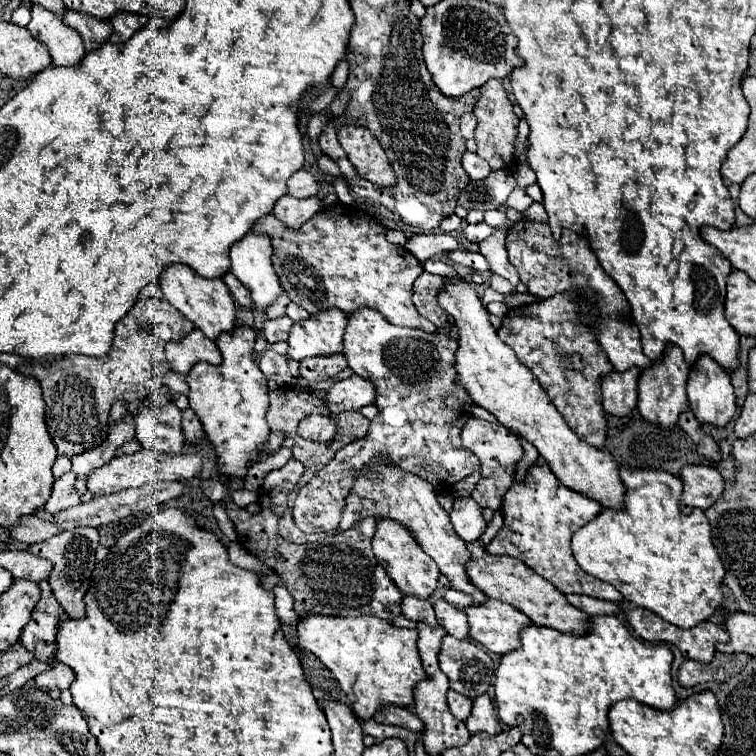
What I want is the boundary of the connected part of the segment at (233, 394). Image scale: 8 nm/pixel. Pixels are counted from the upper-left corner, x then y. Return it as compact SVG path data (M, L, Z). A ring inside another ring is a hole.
M240 324L216 340L222 354L222 362L218 366L200 362L188 372L190 408L202 420L204 432L220 458L220 472L226 476L244 478L246 464L256 462L258 450L268 442L270 434L264 418L268 410L268 380L254 362L254 340L256 330L248 324Z

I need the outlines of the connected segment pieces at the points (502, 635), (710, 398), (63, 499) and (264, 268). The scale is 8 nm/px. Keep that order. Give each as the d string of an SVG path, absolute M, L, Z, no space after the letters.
M488 598L482 604L472 604L464 608L468 616L470 636L486 646L494 654L504 654L518 646L518 632L530 618L516 610L514 606Z
M700 354L690 368L688 400L702 424L726 426L736 412L730 374L708 354Z
M72 471L56 478L56 482L52 486L52 496L48 498L48 502L44 506L50 514L80 503L80 496L74 486L76 479L77 477Z
M248 232L230 250L230 260L232 274L252 294L254 310L266 310L278 300L282 288L270 264L270 240L266 240L266 236L254 236L254 232Z

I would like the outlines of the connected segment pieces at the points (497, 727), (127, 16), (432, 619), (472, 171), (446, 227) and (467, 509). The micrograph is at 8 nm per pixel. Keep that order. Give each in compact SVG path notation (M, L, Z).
M482 694L478 698L474 698L474 706L472 706L472 714L466 720L466 726L472 734L478 732L488 732L488 734L498 734L502 730L502 724L496 716L496 710L492 706L492 700L488 694Z
M118 12L114 18L110 18L112 24L112 34L110 34L110 42L118 44L118 42L126 42L136 30L144 28L150 16L146 14L132 14L132 12Z
M404 596L402 598L402 614L410 620L416 620L416 622L426 622L430 626L438 624L436 622L436 616L434 616L434 608L428 600L424 598L418 598L418 596Z
M464 152L462 166L464 166L464 170L468 172L468 176L472 180L482 180L482 178L486 178L490 174L490 164L484 158L480 158L478 154L474 154L474 152Z
M450 214L448 218L444 218L442 222L440 222L440 230L442 232L458 232L462 228L462 220L456 216L456 214Z
M470 496L468 498L458 498L454 502L452 512L450 512L450 520L452 520L458 536L464 542L478 540L486 530L482 508Z

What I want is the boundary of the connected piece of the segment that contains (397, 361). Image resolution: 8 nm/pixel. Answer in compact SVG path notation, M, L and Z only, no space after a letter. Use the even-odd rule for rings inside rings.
M358 308L352 314L348 314L348 326L344 334L344 356L348 360L348 366L354 370L358 376L366 376L374 380L378 388L376 396L376 406L378 406L378 416L370 424L370 432L366 438L350 442L342 450L336 452L336 456L306 484L300 488L292 516L296 526L306 532L328 532L338 526L338 520L342 516L342 504L344 498L348 496L352 484L354 484L354 470L368 466L370 462L378 460L392 460L398 464L402 470L414 472L420 478L428 480L434 484L436 490L448 490L454 486L458 480L464 476L476 472L480 468L478 458L462 448L460 442L460 430L462 424L470 418L470 396L466 394L464 388L456 386L456 372L454 372L454 352L456 352L456 340L450 340L450 336L436 332L424 332L422 328L402 328L394 326L388 320L384 320L382 314L378 314L374 308Z

